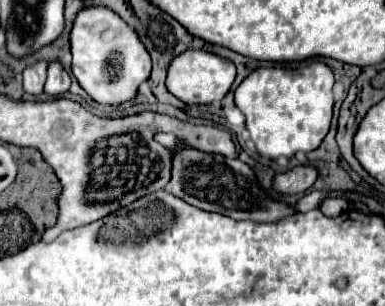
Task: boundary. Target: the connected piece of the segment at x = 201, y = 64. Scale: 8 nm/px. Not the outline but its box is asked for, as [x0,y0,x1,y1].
[169,48,235,104]

